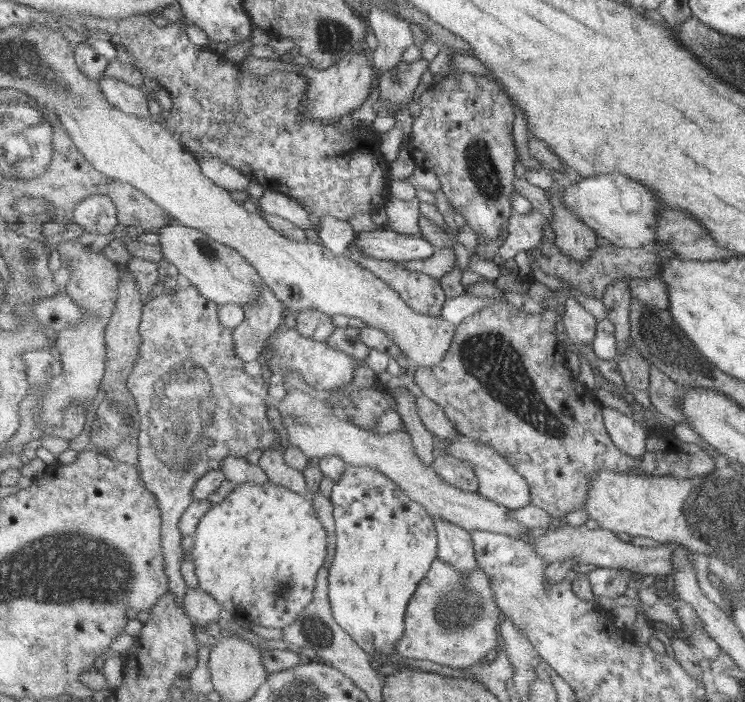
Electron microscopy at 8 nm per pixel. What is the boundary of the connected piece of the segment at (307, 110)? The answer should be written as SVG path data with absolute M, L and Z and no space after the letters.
M359 48L341 61L325 70L313 72L307 88L307 94L302 100L301 112L307 119L323 121L323 123L333 123L345 114L351 114L358 109L371 94L373 88L373 66L374 57L369 58L365 49Z

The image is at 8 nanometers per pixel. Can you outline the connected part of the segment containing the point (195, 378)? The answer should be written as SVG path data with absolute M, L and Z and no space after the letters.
M193 284L189 288L178 287L174 292L170 294L161 294L148 302L144 303L142 309L142 321L140 324L141 337L143 337L143 344L141 344L141 352L139 360L135 365L134 372L130 375L128 381L128 388L135 398L138 406L138 412L140 414L140 420L142 424L142 430L139 434L139 448L136 452L139 452L139 464L136 466L139 468L139 475L149 486L150 491L155 493L158 497L158 503L162 509L162 536L163 536L163 552L166 553L166 572L167 576L170 577L170 591L175 592L175 598L179 600L179 606L185 609L185 596L187 596L187 582L185 582L186 577L181 574L181 564L183 564L184 553L186 552L181 546L181 540L183 540L184 534L182 533L182 528L179 527L184 513L187 508L190 508L191 503L195 501L194 498L194 486L201 480L202 477L207 476L209 471L219 471L222 468L222 461L226 456L239 456L239 458L251 454L253 450L260 450L262 452L269 451L272 446L277 445L277 440L281 438L277 428L271 424L269 420L269 407L267 405L273 404L271 401L271 396L269 396L269 384L264 381L261 376L251 376L247 374L245 370L245 360L243 357L238 355L235 351L237 347L235 340L235 330L232 328L227 328L225 325L221 324L218 312L218 304L215 301L209 300L206 296L202 295L202 292Z

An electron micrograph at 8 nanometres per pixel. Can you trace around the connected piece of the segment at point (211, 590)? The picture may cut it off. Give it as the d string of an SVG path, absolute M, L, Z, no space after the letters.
M272 481L267 484L245 482L235 486L223 501L207 512L193 536L191 553L199 587L221 604L228 617L240 616L267 628L285 628L293 624L314 599L319 571L328 558L328 541L329 533L319 521L311 497Z

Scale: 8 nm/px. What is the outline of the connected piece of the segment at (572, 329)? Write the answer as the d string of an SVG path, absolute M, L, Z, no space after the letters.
M566 295L563 300L562 312L561 322L570 342L584 350L589 348L588 345L593 347L600 320L570 295Z

